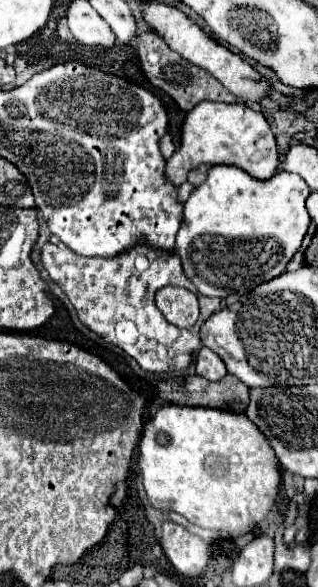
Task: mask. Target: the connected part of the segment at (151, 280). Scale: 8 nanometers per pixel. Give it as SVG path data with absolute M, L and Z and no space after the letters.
M48 243L42 247L42 263L50 279L62 287L76 307L78 319L94 333L104 333L106 341L124 349L150 373L186 369L192 353L202 347L198 335L202 323L220 309L218 299L200 295L200 317L194 327L180 329L164 319L154 303L154 293L160 287L176 285L194 293L194 283L186 279L176 251L146 251L146 247L142 247L142 251L130 251L130 255L122 255L122 259L88 259L74 255L64 243Z

